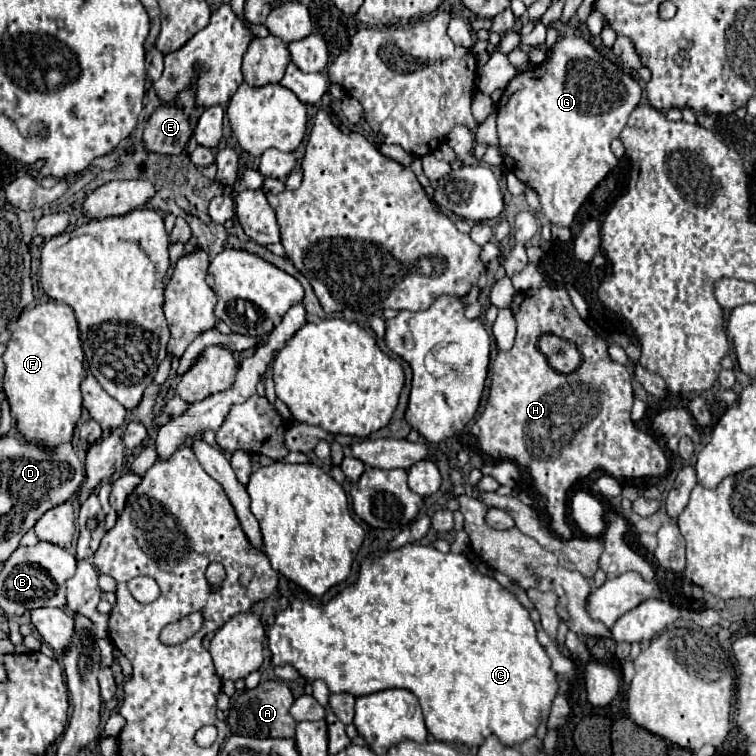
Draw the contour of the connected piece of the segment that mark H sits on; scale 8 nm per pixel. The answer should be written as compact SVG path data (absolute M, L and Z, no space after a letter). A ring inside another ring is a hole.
M547 285L525 291L523 297L517 293L511 309L517 319L515 345L495 357L489 399L471 433L489 457L511 459L531 471L535 487L547 497L551 529L561 539L569 539L573 531L567 521L565 497L575 481L597 469L619 481L663 475L667 457L657 439L639 431L631 421L631 371L609 359L605 341L579 317L563 287ZM545 333L577 345L583 357L577 371L561 375L551 367L537 347L537 339Z

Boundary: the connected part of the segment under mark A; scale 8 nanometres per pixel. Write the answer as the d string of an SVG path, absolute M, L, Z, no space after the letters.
M267 681L261 683L257 689L243 691L233 707L229 709L227 725L231 733L235 735L245 735L245 737L257 737L257 739L267 739L267 737L293 737L295 735L295 719L289 715L289 709L293 705L293 695L289 687L281 681Z

